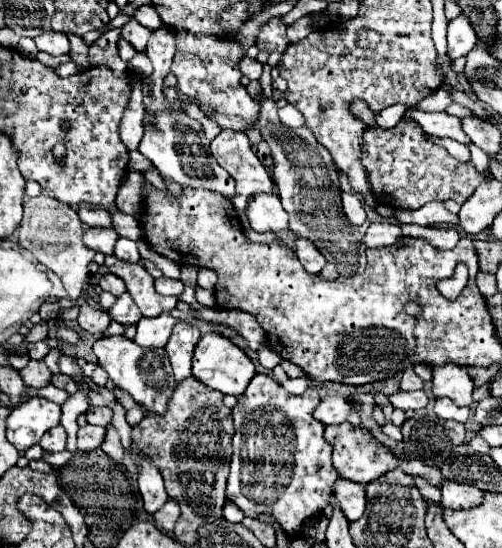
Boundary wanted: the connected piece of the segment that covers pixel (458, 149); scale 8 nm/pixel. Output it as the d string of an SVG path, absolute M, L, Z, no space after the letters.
M426 134L426 140L444 146L454 158L460 158L460 160L468 160L468 158L470 158L470 150L468 150L468 146L466 146L466 144L460 144L460 142L456 142L456 140L452 140L452 138L438 138L438 136L430 136L430 134Z

